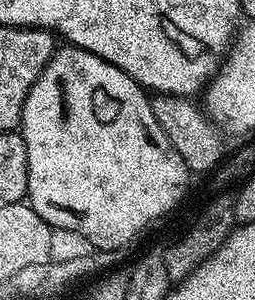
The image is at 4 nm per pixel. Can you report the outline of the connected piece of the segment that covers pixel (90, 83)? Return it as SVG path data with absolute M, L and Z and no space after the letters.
M62 46L55 51L54 57L44 66L40 78L28 90L28 98L24 98L24 110L22 111L22 122L20 131L24 138L24 146L28 150L28 190L26 200L40 218L50 225L51 229L60 231L72 230L76 234L82 234L98 250L111 250L110 248L122 248L141 228L149 226L153 220L158 220L161 216L166 216L182 199L186 196L186 187L190 184L192 173L187 168L184 158L176 154L176 146L168 142L168 134L160 130L160 122L156 122L156 114L150 105L151 97L147 89L141 88L135 80L128 78L124 70L112 66L112 62L104 62L104 58L96 58L83 48L73 46Z

